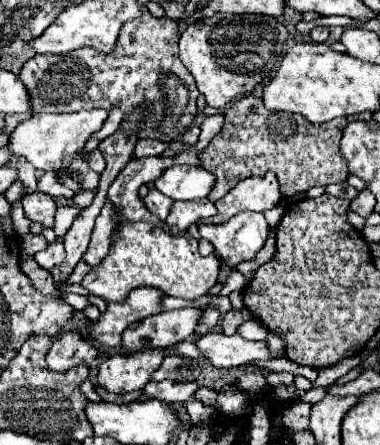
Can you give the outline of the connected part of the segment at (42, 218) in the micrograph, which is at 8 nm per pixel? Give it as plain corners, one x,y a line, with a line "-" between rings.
33,192
21,200
25,208
25,216
31,218
33,222
41,222
43,226
53,226
53,216
55,216
55,200
43,192

